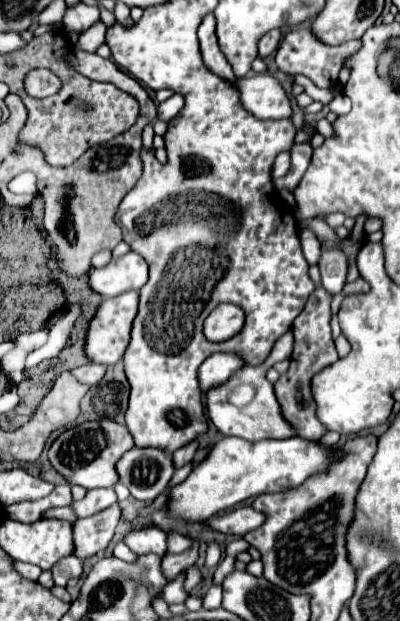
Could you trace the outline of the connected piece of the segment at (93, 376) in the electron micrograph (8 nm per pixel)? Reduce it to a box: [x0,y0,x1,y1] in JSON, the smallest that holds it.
[74,362,106,386]

